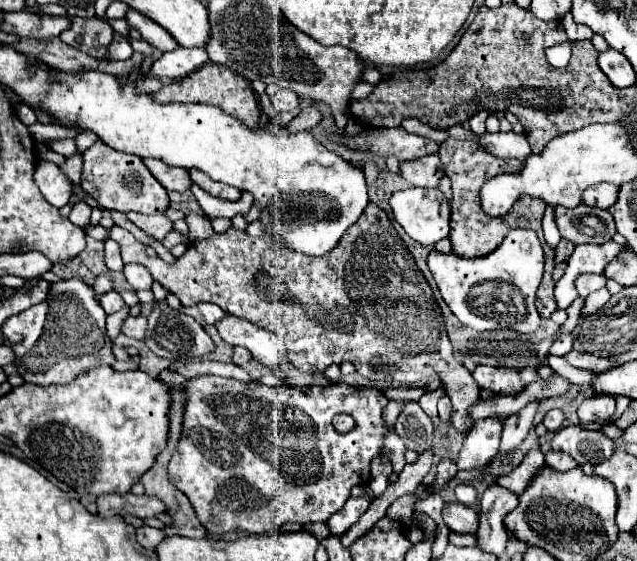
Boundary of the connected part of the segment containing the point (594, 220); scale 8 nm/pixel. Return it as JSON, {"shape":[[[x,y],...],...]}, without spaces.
{"shape":[[[578,205],[574,209],[554,209],[554,221],[560,237],[574,243],[606,243],[614,235],[614,219],[606,209],[596,209],[588,205]]]}

